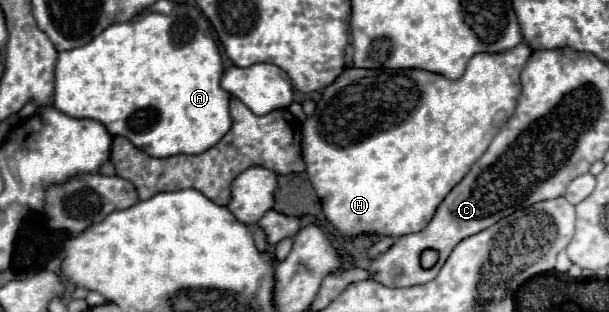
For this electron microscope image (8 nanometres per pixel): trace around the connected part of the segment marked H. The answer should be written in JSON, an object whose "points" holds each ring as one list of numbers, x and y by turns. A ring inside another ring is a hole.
{"points":[[527,43,507,53,477,53,469,59,463,77,455,81,423,69,345,69,323,91,315,115,303,123,301,155,325,217,347,237,361,233,401,237,421,231,443,197,509,121,519,99,519,73,529,55]]}

